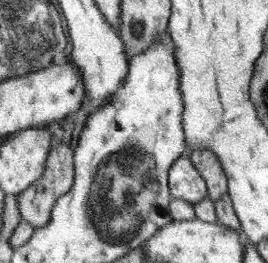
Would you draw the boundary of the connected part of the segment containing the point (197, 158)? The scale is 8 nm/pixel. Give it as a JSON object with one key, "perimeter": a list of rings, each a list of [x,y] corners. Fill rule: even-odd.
{"perimeter":[[[197,149],[189,156],[197,170],[205,177],[209,187],[209,199],[215,202],[228,192],[227,176],[221,168],[220,160],[217,159],[213,149]]]}

